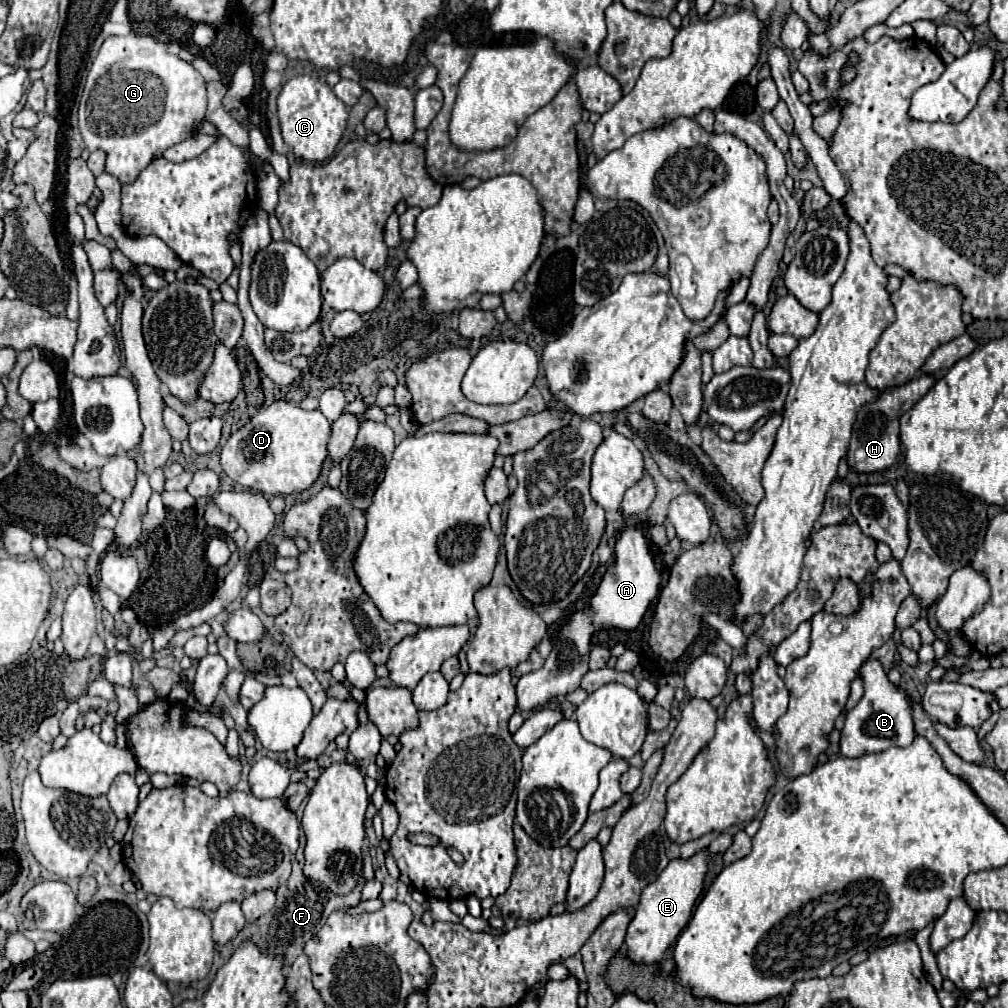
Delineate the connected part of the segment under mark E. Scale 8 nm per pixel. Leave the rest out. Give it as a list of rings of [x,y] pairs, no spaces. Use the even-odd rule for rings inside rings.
[[[702,848],[700,852],[686,860],[684,858],[670,860],[664,872],[656,878],[656,882],[642,890],[640,904],[636,906],[636,914],[626,934],[626,954],[630,956],[630,960],[650,964],[658,962],[664,956],[668,946],[678,938],[678,934],[684,930],[692,916],[694,904],[704,890],[704,878],[708,872],[710,858],[712,858],[710,850]]]

